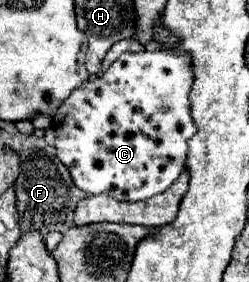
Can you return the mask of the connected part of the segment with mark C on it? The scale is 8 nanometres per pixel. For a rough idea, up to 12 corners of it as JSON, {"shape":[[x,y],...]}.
{"shape":[[121,54],[53,116],[87,194],[183,172],[191,60]]}

